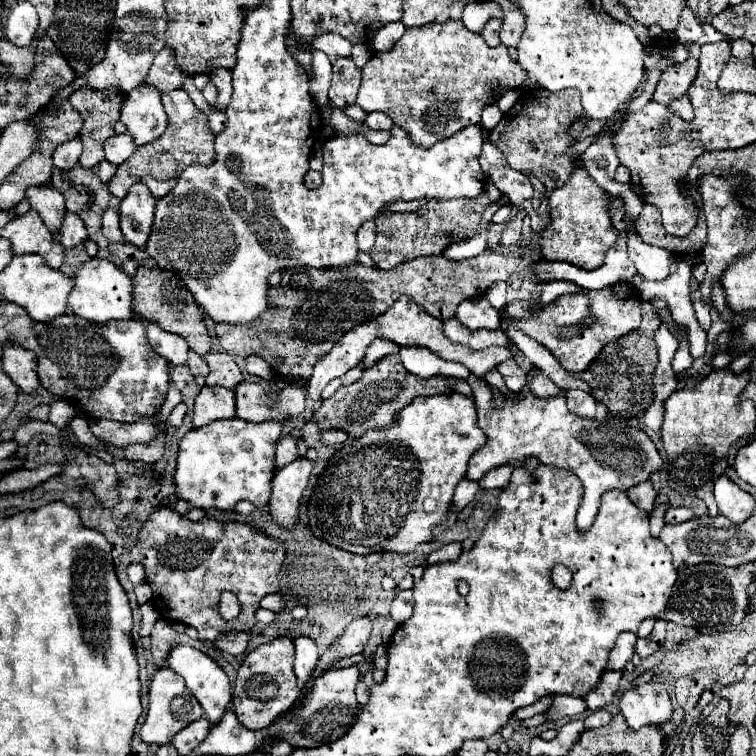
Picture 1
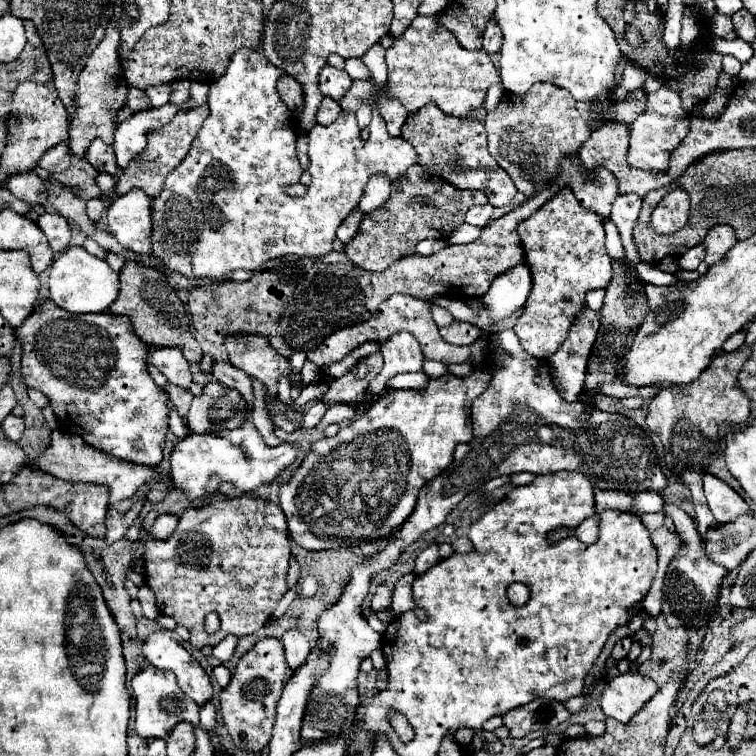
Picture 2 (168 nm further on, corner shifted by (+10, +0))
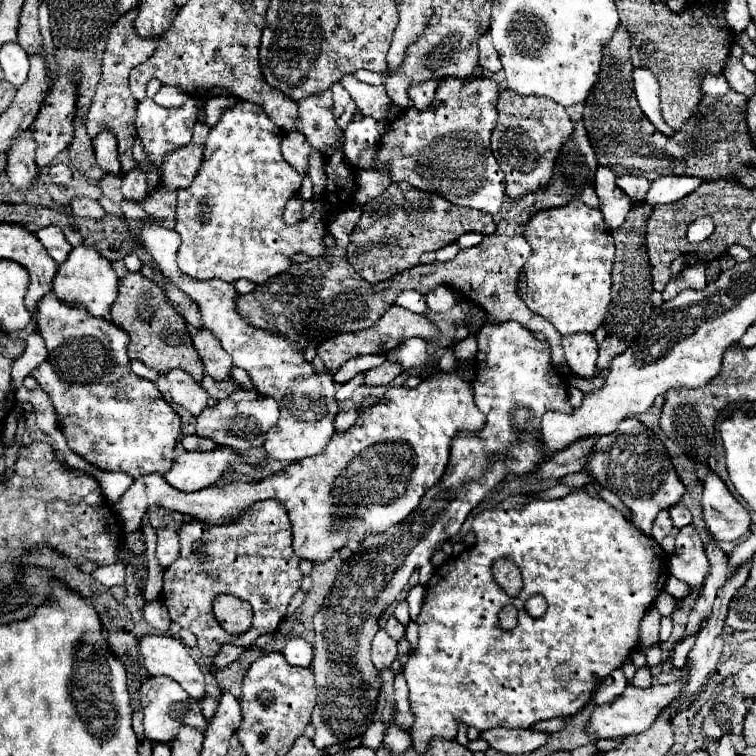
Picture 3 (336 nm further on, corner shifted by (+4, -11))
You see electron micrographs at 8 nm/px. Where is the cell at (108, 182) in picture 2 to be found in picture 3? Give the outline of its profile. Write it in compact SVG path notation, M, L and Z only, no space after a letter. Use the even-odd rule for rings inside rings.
M128 200L122 202L122 212L124 212L126 218L136 220L136 222L144 222L144 220L148 220L148 214L144 212L144 208L140 208L138 204L132 204L132 202L128 202Z

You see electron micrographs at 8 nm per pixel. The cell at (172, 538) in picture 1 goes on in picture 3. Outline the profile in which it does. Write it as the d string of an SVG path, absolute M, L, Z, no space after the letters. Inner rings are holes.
M264 500L256 502L248 514L238 518L232 524L222 526L210 526L198 520L192 520L180 528L180 558L170 564L164 572L164 590L162 590L162 602L170 612L170 620L178 622L182 628L190 630L196 640L198 648L204 656L216 656L224 644L240 646L240 648L252 648L256 638L262 634L276 632L278 624L286 616L286 608L294 596L294 592L300 590L302 572L300 572L300 556L296 556L292 548L292 528L290 520L286 516L286 508L276 500ZM218 594L232 594L240 600L246 600L254 610L254 626L238 636L228 634L220 628L218 620L212 614L212 600Z

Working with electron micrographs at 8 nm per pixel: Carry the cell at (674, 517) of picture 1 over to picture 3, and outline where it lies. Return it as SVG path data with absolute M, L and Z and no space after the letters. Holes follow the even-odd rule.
M692 524L680 528L676 536L676 548L670 556L670 574L684 580L692 590L700 588L708 576L704 544Z

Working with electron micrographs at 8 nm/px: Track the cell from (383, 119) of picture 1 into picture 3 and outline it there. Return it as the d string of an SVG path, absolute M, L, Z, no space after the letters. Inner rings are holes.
M360 118L348 124L348 128L344 130L342 136L342 152L348 164L358 164L360 154L374 146L380 140L380 132L376 128L376 120L374 118Z

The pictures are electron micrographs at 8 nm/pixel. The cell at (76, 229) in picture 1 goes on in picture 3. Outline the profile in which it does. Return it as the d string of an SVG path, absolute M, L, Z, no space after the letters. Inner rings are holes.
M56 226L42 228L40 232L36 232L36 236L42 242L42 246L46 248L48 256L52 256L52 260L56 264L62 264L72 250L72 246L64 238L64 232L60 232L60 228L56 228Z

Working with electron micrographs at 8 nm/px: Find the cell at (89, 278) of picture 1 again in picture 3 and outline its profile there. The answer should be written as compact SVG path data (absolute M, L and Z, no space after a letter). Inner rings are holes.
M78 246L58 266L58 272L54 278L54 294L66 304L86 306L88 312L96 318L106 318L112 302L118 296L118 276L112 270L110 262L106 258L102 258L102 254L98 250L88 248L88 246Z

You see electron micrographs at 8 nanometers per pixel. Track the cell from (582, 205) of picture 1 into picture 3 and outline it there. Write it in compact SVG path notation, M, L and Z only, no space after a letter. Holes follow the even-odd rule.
M572 200L558 208L532 214L524 224L524 238L532 246L532 256L524 264L518 280L518 296L560 334L594 334L604 322L612 300L612 262L614 240L606 228L600 210Z

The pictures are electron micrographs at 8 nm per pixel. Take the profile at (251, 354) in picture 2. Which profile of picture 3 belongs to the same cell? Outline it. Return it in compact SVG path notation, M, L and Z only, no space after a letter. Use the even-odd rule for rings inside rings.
M154 220L142 224L138 236L142 248L152 254L154 262L162 270L166 278L170 278L186 296L190 296L202 314L202 324L210 328L218 338L222 348L232 356L234 366L244 368L254 382L254 388L262 396L272 396L280 406L280 418L274 428L268 430L264 450L270 458L276 460L300 460L304 456L312 456L328 444L334 434L334 416L338 414L338 400L334 390L334 380L330 372L314 372L312 364L304 358L296 344L286 340L280 334L270 334L260 328L252 328L236 310L236 296L232 284L222 280L206 280L196 282L190 276L182 274L176 264L176 252L180 248L180 234L176 230L168 230Z

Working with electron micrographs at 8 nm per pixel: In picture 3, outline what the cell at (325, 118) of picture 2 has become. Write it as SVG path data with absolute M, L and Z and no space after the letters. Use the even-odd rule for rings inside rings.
M320 92L298 100L298 118L296 130L306 138L306 142L320 150L322 156L332 156L334 148L340 148L342 130L336 128L332 114L332 92Z

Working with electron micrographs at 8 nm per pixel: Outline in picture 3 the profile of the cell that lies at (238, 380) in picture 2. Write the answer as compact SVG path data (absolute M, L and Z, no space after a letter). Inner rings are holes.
M198 328L196 334L192 334L192 344L196 348L196 352L202 358L204 364L204 372L212 378L228 378L230 376L230 368L232 368L232 358L224 352L224 348L220 346L220 340L208 332L208 328Z

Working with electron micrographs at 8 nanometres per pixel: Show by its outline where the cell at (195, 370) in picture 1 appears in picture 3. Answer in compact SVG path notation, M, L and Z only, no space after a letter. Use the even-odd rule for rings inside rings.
M204 376L204 380L200 382L200 386L216 400L222 400L226 396L230 396L232 392L236 392L240 388L240 384L234 378L226 378L226 380L214 380L210 376Z

